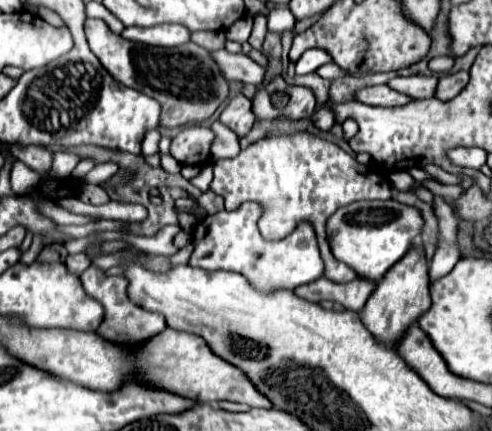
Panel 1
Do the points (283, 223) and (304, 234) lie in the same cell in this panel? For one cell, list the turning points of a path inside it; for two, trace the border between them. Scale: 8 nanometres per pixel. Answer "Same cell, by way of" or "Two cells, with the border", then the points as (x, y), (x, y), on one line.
Two cells, with the border (274, 241), (282, 241), (286, 236), (293, 233), (301, 221), (307, 220), (313, 224), (316, 231), (319, 248)

